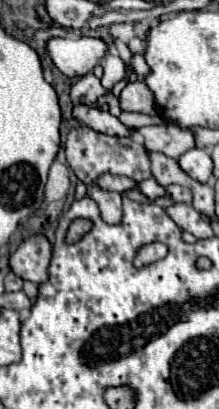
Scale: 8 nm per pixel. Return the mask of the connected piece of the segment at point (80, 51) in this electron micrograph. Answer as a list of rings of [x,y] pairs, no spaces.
[[[53,38],[47,42],[47,52],[61,74],[75,78],[91,72],[107,54],[107,42],[101,38]]]

